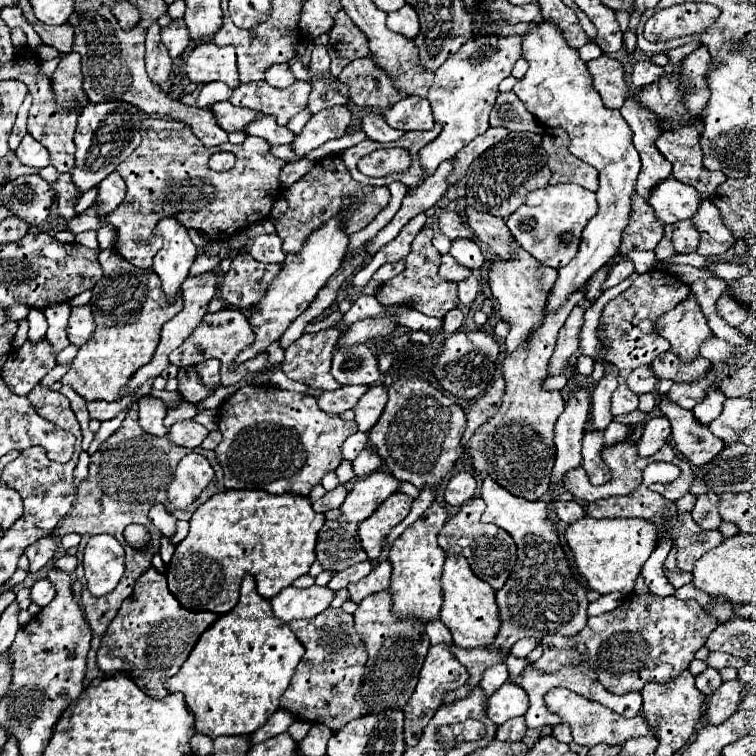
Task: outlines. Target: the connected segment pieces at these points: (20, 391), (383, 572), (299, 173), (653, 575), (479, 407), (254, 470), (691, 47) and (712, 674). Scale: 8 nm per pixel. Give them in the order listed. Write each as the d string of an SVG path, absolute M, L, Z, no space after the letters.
M26 340L22 348L14 350L2 366L2 378L14 388L18 396L26 396L52 368L56 366L56 354L44 340Z
M382 560L366 578L358 580L356 584L348 586L350 592L350 600L360 604L362 598L366 598L368 594L376 594L382 590L390 588L390 574L392 574L392 566L388 560Z
M300 158L300 160L296 160L296 162L288 162L288 164L282 168L282 176L280 176L282 186L284 186L284 188L286 188L286 186L292 186L292 184L298 182L304 174L308 174L312 166L314 166L314 162L306 160L306 158Z
M666 534L664 540L658 542L658 548L652 552L652 556L648 558L648 562L642 568L642 576L646 580L646 586L650 588L652 594L658 594L658 596L674 594L674 586L664 578L664 572L662 572L662 566L664 566L664 560L666 560L670 548L672 548L672 540Z
M498 378L492 382L490 390L470 406L470 410L466 414L468 424L466 424L466 432L462 436L462 442L466 442L476 432L476 428L480 424L484 424L488 418L492 418L498 412L500 404L502 404L502 396L504 396L504 380Z
M250 384L236 390L218 410L218 428L222 442L214 452L224 468L224 486L228 490L252 488L270 494L292 492L298 496L308 496L326 472L336 470L342 462L342 442L358 430L356 422L322 412L316 398L280 390L272 384Z
M694 42L694 44L684 44L684 46L678 46L678 48L670 48L670 52L666 52L670 56L670 66L676 66L680 64L690 52L694 52L700 44Z
M706 668L700 676L696 676L696 686L704 696L710 696L714 690L718 690L722 684L722 678L718 674L718 670L714 668Z

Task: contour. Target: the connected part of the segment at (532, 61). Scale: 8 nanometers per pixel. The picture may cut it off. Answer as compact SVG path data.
M540 22L538 28L532 28L524 40L522 40L522 58L528 60L530 68L526 72L526 76L514 86L514 92L516 96L524 102L526 110L546 128L562 128L568 132L570 136L570 152L574 156L588 162L590 166L594 166L598 172L600 172L600 188L596 192L598 196L598 214L588 222L588 226L584 228L582 232L582 242L580 242L580 248L578 248L578 256L574 256L574 260L566 266L566 268L560 268L558 270L558 280L548 296L548 310L556 310L560 304L564 304L568 300L568 296L580 286L584 284L588 278L592 278L596 274L596 270L600 270L606 260L610 256L614 256L614 252L618 250L618 244L622 240L622 232L628 224L628 218L630 218L630 196L636 192L636 178L638 178L638 172L640 172L640 156L630 140L630 126L626 124L626 120L622 118L622 114L618 110L608 110L598 92L594 90L592 86L592 80L590 80L590 72L586 68L586 62L580 60L578 56L578 50L570 48L566 44L566 38L560 30L560 26L552 24L552 22Z

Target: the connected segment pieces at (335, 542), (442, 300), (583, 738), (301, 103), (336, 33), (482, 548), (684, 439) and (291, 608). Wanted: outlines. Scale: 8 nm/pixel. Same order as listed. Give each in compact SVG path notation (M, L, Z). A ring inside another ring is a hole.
M326 520L318 536L316 558L324 570L332 572L340 572L356 562L368 560L358 538L358 526Z
M424 228L416 240L412 242L412 250L406 256L406 270L382 284L376 292L376 300L380 304L402 304L402 302L416 302L416 310L420 310L426 316L444 318L454 306L458 306L458 284L450 280L442 280L438 276L440 268L440 252L432 246L434 232L430 228Z
M552 688L546 696L546 706L550 712L556 712L562 722L570 724L572 726L572 736L574 736L574 742L576 744L582 744L582 746L596 746L600 742L604 744L624 744L628 738L634 738L634 736L646 736L646 734L654 734L654 730L646 724L646 720L638 714L636 718L624 718L620 714L616 714L614 710L598 704L598 702L592 702L592 700L586 700L582 696L578 696L576 692L570 692L566 688Z
M248 82L240 84L230 102L234 106L246 106L258 110L266 116L274 116L280 126L286 126L288 120L308 106L308 94L312 84L310 82L294 82L288 88L274 88L268 82Z
M340 10L336 14L336 26L330 30L330 44L328 54L332 58L332 68L330 74L336 78L342 68L358 58L366 58L370 56L370 48L368 48L368 40L366 36L360 32L360 28L346 16L344 10Z
M472 498L468 500L460 512L448 520L448 524L442 528L438 536L438 544L444 548L448 556L464 556L472 568L472 572L480 580L488 580L488 584L494 590L500 590L516 562L516 544L512 536L508 536L506 530L494 526L494 524L484 524L480 520L484 512L484 500L482 498Z
M658 394L660 398L660 412L672 422L672 440L678 448L678 452L684 454L684 458L694 466L704 466L718 452L722 452L724 442L718 440L708 428L704 428L690 410L680 408L674 404L668 394Z
M288 586L282 592L278 592L270 602L274 616L290 622L296 618L314 618L320 612L324 612L330 602L334 600L334 592L328 586L310 586L306 590Z

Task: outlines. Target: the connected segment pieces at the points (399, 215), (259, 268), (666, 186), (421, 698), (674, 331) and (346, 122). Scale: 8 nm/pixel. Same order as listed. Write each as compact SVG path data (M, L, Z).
M450 160L442 162L438 166L438 170L434 172L434 176L430 176L430 180L424 180L424 184L420 184L418 188L412 188L406 194L402 208L396 212L396 216L390 220L390 224L386 228L382 228L376 234L376 238L370 240L370 244L374 244L374 248L370 248L370 256L374 256L384 244L394 240L400 234L402 226L406 226L414 216L430 210L444 196L444 192L448 190L448 184L444 178L450 174L450 170L452 170Z
M238 252L222 280L222 300L242 312L252 310L252 306L266 294L268 284L278 272L280 264L260 264L248 252Z
M674 178L660 182L650 196L650 206L656 212L656 218L662 226L674 224L676 220L692 218L698 206L702 204L702 194L688 184L682 184Z
M438 644L438 646L430 648L430 652L424 660L424 666L420 670L420 680L416 684L416 690L414 690L412 698L408 700L408 704L404 708L404 714L406 714L406 722L404 722L406 746L416 746L418 744L418 740L422 736L422 730L426 728L428 720L440 708L440 700L444 698L444 694L460 688L462 684L466 684L466 680L468 680L468 670L456 660L456 656L450 652L450 648L446 648L446 644Z
M690 294L682 304L672 308L670 312L662 314L660 320L656 320L654 328L686 362L694 360L698 356L702 340L712 336L694 294Z
M332 106L316 112L292 142L294 152L304 156L314 148L322 146L324 142L344 136L350 126L350 120L352 120L352 114L346 106Z

